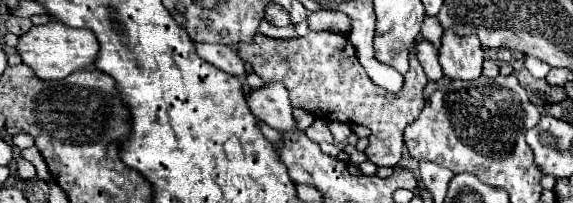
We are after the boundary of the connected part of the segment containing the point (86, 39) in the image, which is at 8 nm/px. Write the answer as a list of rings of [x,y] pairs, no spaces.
[[[52,19],[50,23],[32,27],[28,33],[24,33],[16,49],[22,61],[30,65],[40,79],[64,79],[80,69],[94,67],[96,57],[100,53],[100,43],[90,29],[74,29]]]

